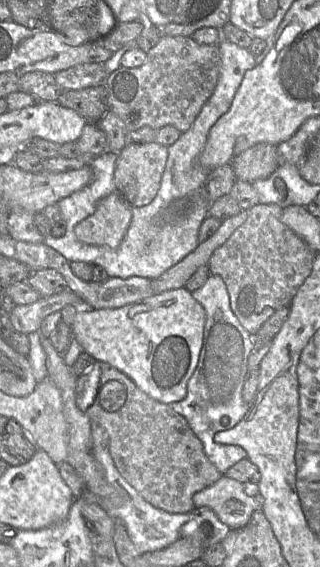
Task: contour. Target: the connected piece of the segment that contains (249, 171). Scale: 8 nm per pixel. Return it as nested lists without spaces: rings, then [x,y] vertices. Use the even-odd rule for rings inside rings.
[[[258,143],[234,157],[231,164],[237,180],[253,183],[259,179],[266,179],[279,166],[277,145]]]

